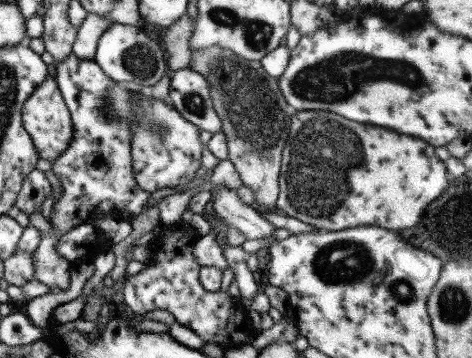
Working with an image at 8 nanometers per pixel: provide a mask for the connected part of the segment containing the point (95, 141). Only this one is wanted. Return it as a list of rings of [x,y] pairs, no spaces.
[[[72,53],[64,58],[64,60],[58,62],[55,66],[55,70],[56,74],[54,75],[54,81],[58,86],[58,90],[60,90],[62,100],[64,100],[64,103],[68,108],[73,130],[72,139],[68,142],[69,146],[62,151],[62,154],[58,155],[56,159],[51,161],[51,171],[56,176],[56,179],[60,184],[60,189],[62,190],[62,194],[54,206],[54,212],[50,214],[50,220],[48,221],[50,229],[52,229],[52,233],[54,233],[56,238],[58,238],[60,235],[64,235],[66,231],[74,229],[77,225],[91,223],[96,218],[112,218],[115,220],[122,220],[124,213],[130,215],[131,218],[136,215],[140,215],[140,213],[144,213],[144,211],[146,211],[146,208],[144,207],[146,207],[146,203],[150,201],[150,192],[142,190],[142,188],[136,184],[132,173],[132,158],[130,157],[130,128],[128,128],[128,123],[130,123],[133,119],[132,113],[136,113],[136,119],[138,119],[140,106],[136,106],[136,109],[132,106],[132,100],[130,100],[131,91],[125,89],[124,87],[119,87],[114,80],[110,79],[110,77],[106,76],[106,74],[102,72],[100,66],[98,66],[94,60],[81,60],[78,59],[78,57],[75,57]]]

